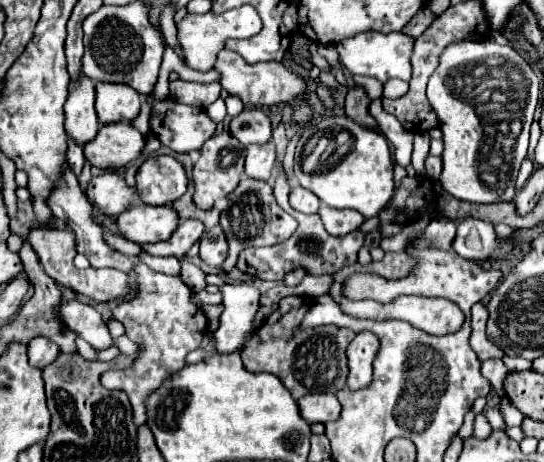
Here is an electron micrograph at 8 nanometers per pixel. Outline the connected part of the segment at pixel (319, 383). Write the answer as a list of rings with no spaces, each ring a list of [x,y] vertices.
[[[284,298],[280,302],[278,312],[272,318],[284,318],[280,324],[264,324],[252,336],[252,342],[242,350],[244,368],[250,372],[272,372],[280,378],[280,382],[290,390],[290,394],[298,400],[306,394],[330,392],[338,394],[346,386],[348,378],[348,356],[346,348],[354,340],[354,332],[338,326],[320,326],[314,330],[302,330],[300,322],[306,314],[304,298]]]

